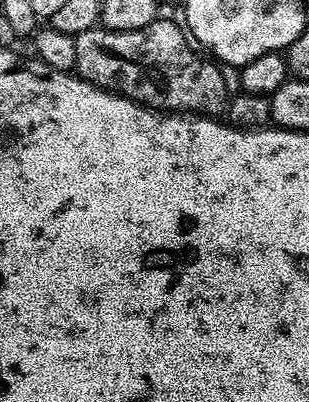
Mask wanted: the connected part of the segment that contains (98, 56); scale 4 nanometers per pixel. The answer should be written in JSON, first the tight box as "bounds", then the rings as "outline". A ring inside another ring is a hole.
{"bounds":[74,18,229,117],"outline":[[[156,18],[149,26],[141,26],[141,30],[115,32],[112,28],[96,26],[77,34],[74,71],[90,84],[114,90],[163,114],[218,117],[229,101],[224,69],[197,50],[180,25],[179,29],[173,21],[163,19]]]}

